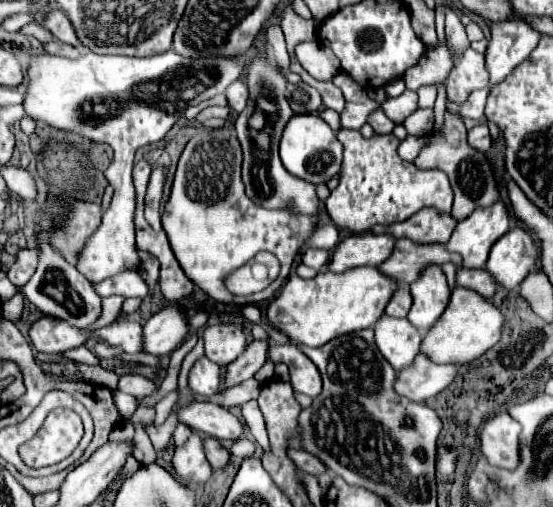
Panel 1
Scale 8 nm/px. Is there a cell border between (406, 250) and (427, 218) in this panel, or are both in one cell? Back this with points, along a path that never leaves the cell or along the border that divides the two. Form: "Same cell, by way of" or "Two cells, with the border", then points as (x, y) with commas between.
Two cells, with the border (398, 238), (408, 238), (411, 239), (414, 243), (421, 244), (445, 244)

